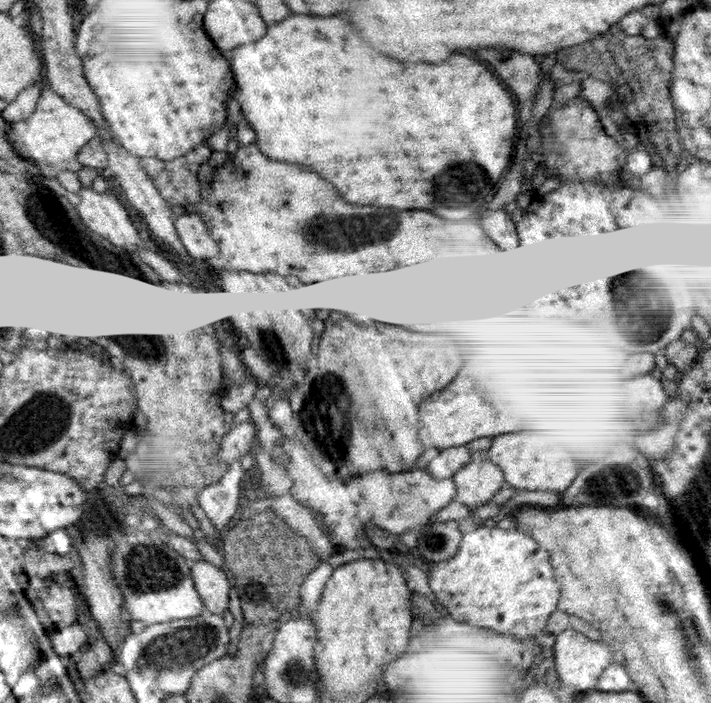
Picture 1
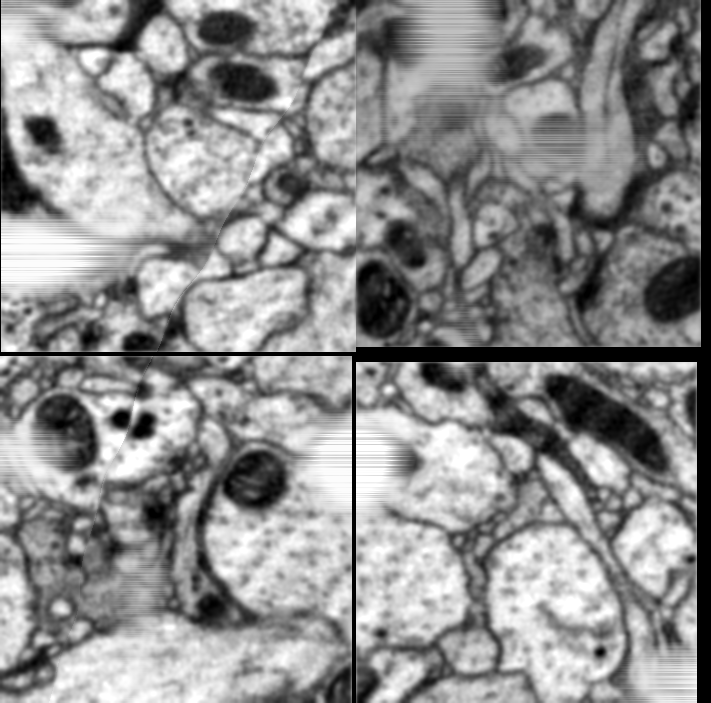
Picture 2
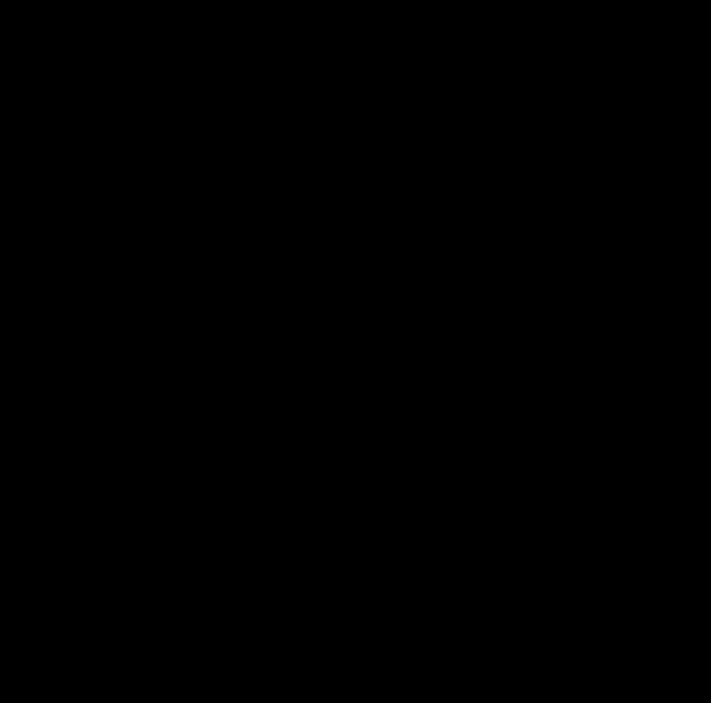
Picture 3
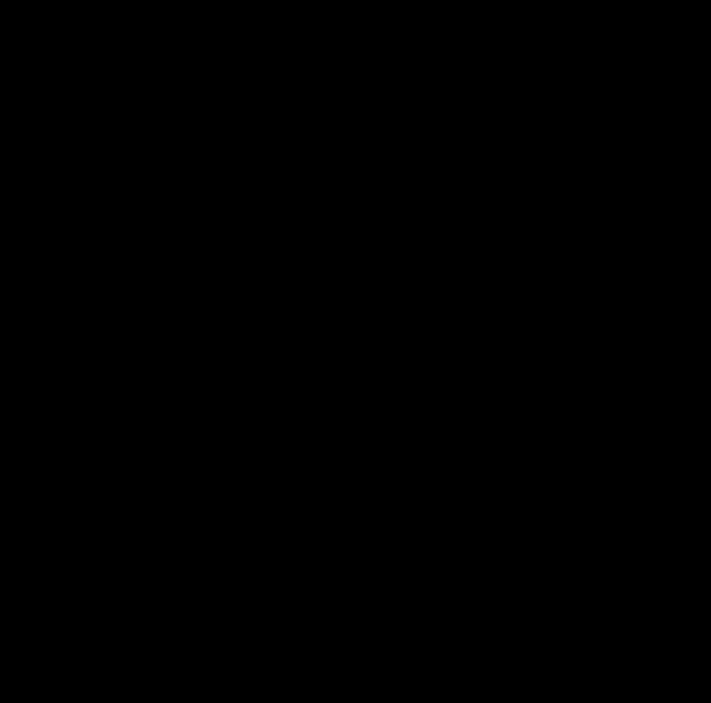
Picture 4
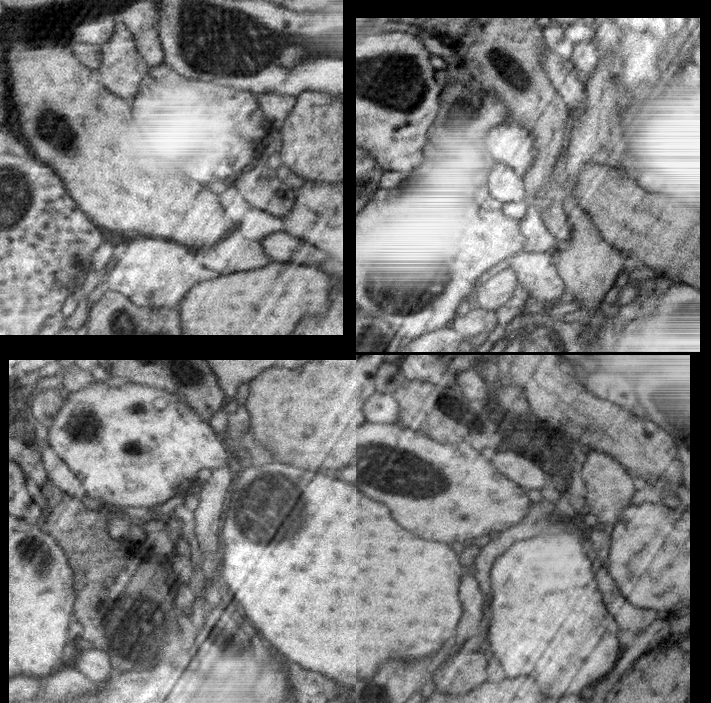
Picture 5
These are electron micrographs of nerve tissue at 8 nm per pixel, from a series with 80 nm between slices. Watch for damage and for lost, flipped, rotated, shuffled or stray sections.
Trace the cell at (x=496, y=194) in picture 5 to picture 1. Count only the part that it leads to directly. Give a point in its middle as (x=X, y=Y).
(x=211, y=583)

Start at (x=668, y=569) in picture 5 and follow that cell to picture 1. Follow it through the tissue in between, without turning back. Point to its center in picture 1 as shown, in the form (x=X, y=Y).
(x=51, y=136)

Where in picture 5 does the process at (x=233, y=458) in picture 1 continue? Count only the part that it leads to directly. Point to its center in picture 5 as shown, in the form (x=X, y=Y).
(x=493, y=294)

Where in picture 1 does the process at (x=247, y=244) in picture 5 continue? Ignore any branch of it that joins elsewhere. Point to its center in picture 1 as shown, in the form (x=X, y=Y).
(x=474, y=483)

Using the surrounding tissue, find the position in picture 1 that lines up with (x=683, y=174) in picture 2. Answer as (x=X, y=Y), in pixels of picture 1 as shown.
(x=26, y=531)

